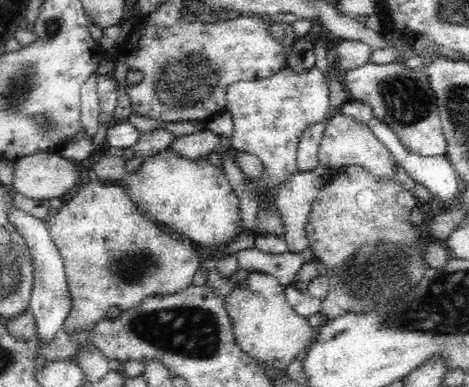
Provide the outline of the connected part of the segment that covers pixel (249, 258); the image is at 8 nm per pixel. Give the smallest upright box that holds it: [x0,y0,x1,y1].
[237,249,311,287]

